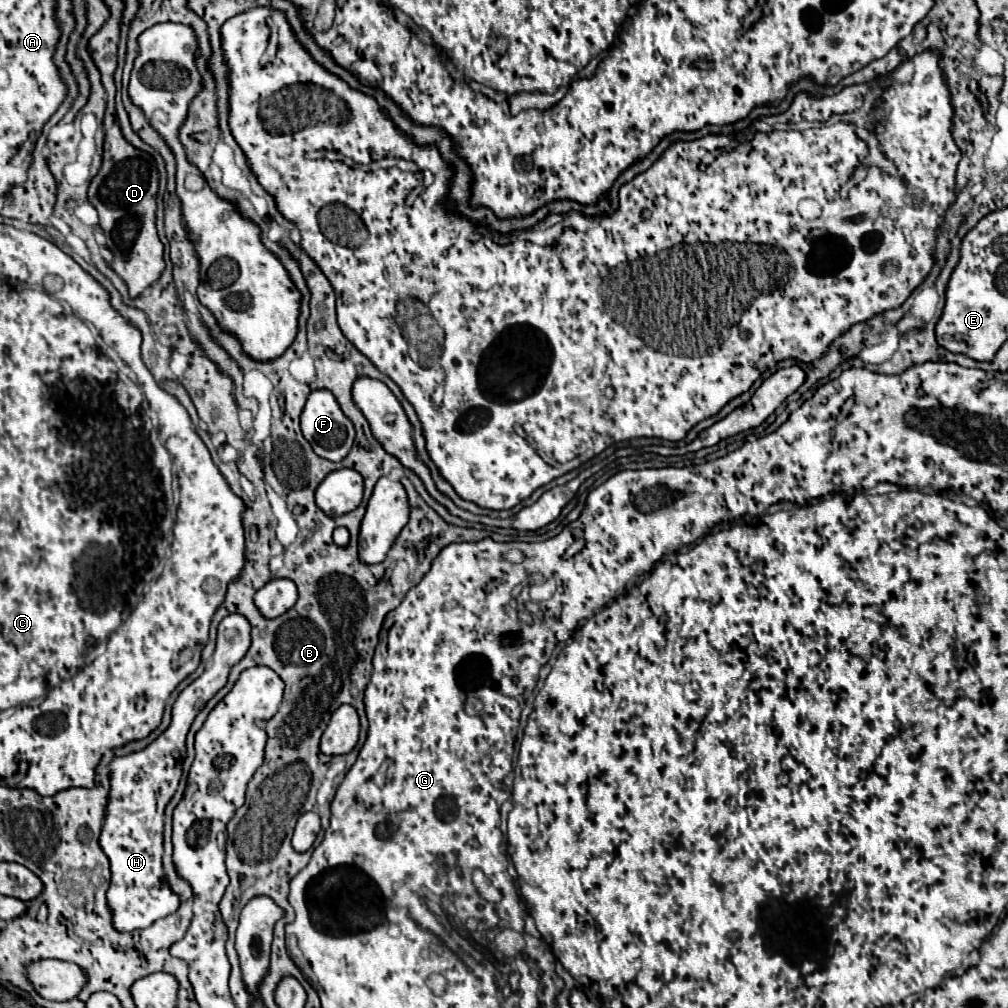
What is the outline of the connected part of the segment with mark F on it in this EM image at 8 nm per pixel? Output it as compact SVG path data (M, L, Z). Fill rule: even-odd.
M313 390L307 398L307 404L301 412L301 430L305 440L311 444L313 452L325 460L331 462L341 462L355 440L355 430L351 420L339 410L339 404L335 402L335 396L329 390Z

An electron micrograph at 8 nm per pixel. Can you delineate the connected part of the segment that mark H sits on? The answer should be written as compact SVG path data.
M231 614L221 620L217 628L217 646L213 666L207 668L195 682L191 682L173 704L171 726L145 750L129 756L113 758L109 766L109 796L105 806L103 830L99 846L111 864L111 886L107 890L107 904L113 912L113 928L117 932L133 932L151 926L157 918L169 916L179 908L179 896L171 892L163 878L163 812L177 790L181 778L181 762L185 754L185 736L197 712L213 694L225 686L229 670L245 656L251 644L251 626L239 616Z

